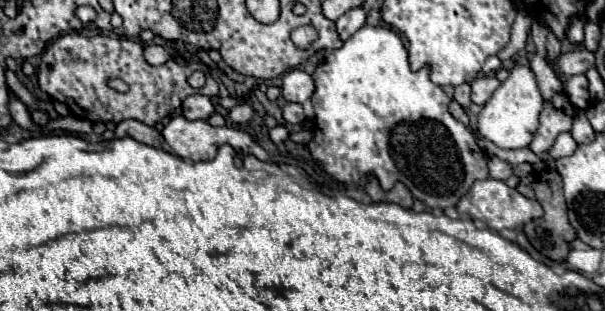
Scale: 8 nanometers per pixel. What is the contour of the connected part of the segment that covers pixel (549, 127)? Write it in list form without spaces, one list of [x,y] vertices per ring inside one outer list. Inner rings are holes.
[[[563,96],[543,102],[543,110],[541,110],[541,116],[539,116],[539,128],[533,134],[533,142],[529,144],[529,148],[535,154],[549,152],[549,148],[555,142],[555,138],[561,132],[569,132],[571,130],[573,116],[567,114],[565,102],[569,102],[569,100],[563,98]]]

